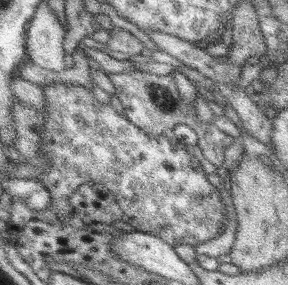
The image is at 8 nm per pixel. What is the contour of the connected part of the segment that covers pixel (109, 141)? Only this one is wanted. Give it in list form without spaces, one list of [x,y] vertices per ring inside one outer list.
[[[64,83],[56,84],[41,84],[40,85],[42,94],[44,95],[44,114],[43,116],[43,131],[40,135],[40,146],[36,153],[38,155],[47,155],[47,167],[38,168],[40,174],[36,177],[37,183],[42,185],[49,191],[49,203],[48,207],[52,209],[54,217],[57,219],[69,219],[70,213],[72,213],[72,207],[67,202],[69,196],[75,191],[75,188],[81,183],[91,183],[100,185],[102,188],[109,190],[116,199],[116,202],[120,206],[121,217],[123,223],[130,225],[135,232],[147,233],[148,235],[153,235],[165,241],[169,246],[185,245],[185,246],[197,246],[199,243],[205,243],[205,241],[210,241],[216,236],[219,236],[224,231],[223,226],[223,213],[221,212],[224,209],[224,205],[219,196],[218,189],[214,186],[211,186],[207,179],[205,178],[206,173],[203,172],[199,162],[191,156],[189,151],[191,148],[188,146],[182,146],[180,142],[170,142],[170,140],[162,135],[148,136],[144,131],[141,131],[141,128],[138,126],[129,123],[128,119],[125,119],[125,116],[121,116],[111,108],[110,104],[102,104],[95,100],[92,92],[84,87]]]

